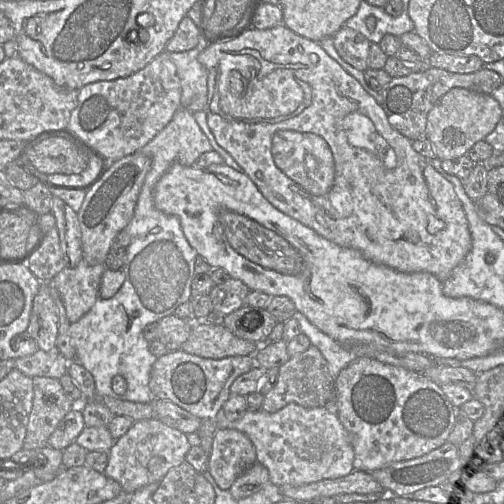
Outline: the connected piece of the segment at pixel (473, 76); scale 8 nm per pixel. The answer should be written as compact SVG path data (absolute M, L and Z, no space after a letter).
M429 67L423 72L391 78L385 88L380 91L382 96L381 107L386 114L388 123L403 136L413 141L425 137L428 112L450 89L464 88L478 93L491 94L501 84L503 84L503 78L495 71L484 67L467 74Z

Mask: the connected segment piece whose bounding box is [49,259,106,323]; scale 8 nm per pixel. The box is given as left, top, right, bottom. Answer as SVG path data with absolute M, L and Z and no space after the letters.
M82 259L75 267L64 267L50 280L49 285L58 290L71 323L77 322L98 300L101 278L105 270L105 264L89 265Z

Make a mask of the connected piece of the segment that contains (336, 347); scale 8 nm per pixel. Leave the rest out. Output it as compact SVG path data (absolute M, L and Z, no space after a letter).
M295 311L292 318L296 319L301 333L305 334L311 345L317 347L329 365L330 374L335 378L340 371L348 366L356 355L347 347L320 331L301 312Z

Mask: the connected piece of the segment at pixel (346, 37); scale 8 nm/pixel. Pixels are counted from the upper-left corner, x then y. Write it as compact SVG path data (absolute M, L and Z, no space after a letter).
M341 27L332 36L339 56L359 71L368 69L369 42L361 33L348 27Z

